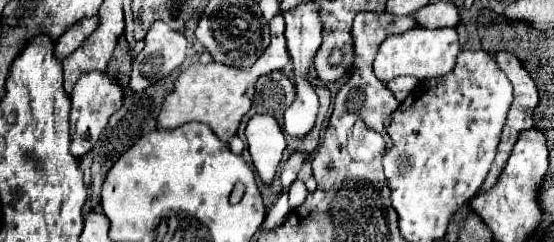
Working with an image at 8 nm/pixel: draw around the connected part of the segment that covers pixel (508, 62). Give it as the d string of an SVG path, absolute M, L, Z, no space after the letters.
M506 50L496 52L496 62L498 62L498 66L504 70L504 74L510 78L510 82L514 84L514 102L512 102L512 108L510 108L510 112L508 112L508 120L506 120L504 130L502 130L502 140L500 140L500 144L498 144L498 152L496 152L494 164L492 164L488 176L486 176L484 184L482 184L482 190L488 190L490 186L494 186L494 180L498 180L498 174L502 172L502 168L504 168L504 164L506 164L512 148L514 148L514 142L518 140L518 134L520 134L522 130L532 128L532 114L534 114L534 108L538 106L538 88L536 88L534 80L530 78L528 70L522 66L522 62L520 62L512 52L506 52Z

